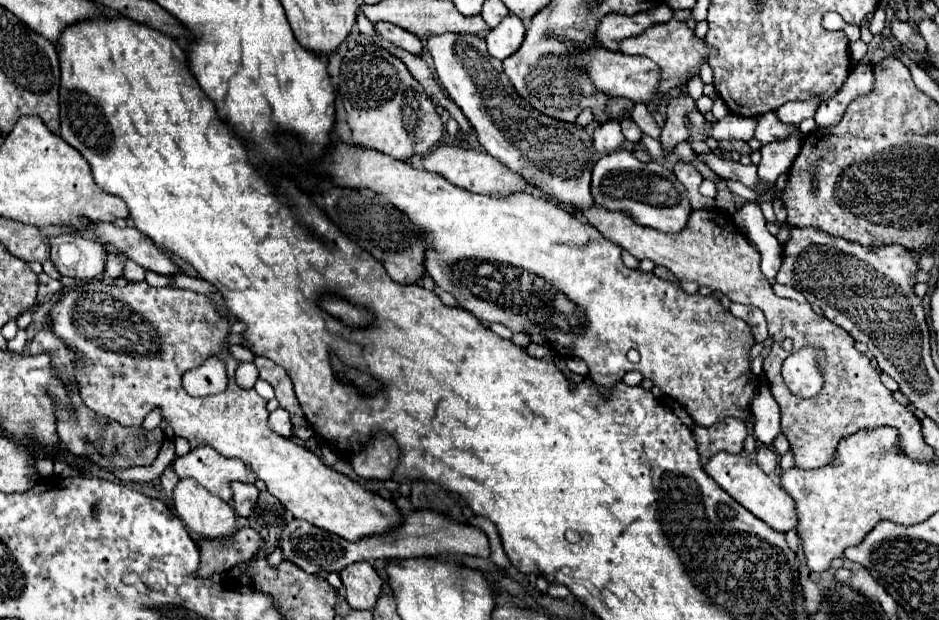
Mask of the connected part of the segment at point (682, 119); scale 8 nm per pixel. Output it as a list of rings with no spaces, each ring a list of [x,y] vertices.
[[[680,96],[680,98],[670,100],[668,118],[666,118],[666,124],[660,134],[660,144],[662,144],[664,156],[670,156],[676,144],[690,138],[688,112],[694,108],[696,108],[696,102],[690,96]]]

